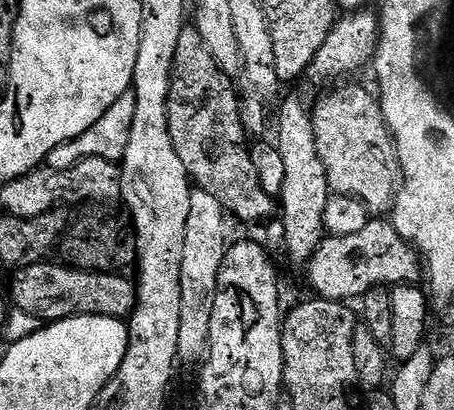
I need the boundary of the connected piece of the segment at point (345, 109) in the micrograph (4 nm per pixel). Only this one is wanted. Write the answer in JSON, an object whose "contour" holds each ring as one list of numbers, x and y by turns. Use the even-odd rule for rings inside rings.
{"contour":[[344,84,337,86,342,88,334,87,329,90,334,92,319,97,317,105,312,105,317,156,323,162,323,170,327,170,327,182,336,195,354,196,360,204,369,209,370,213,385,214,392,209,393,197,396,196,401,184,401,163,397,158,397,147,383,118,380,99,372,91,369,93,357,84]]}

